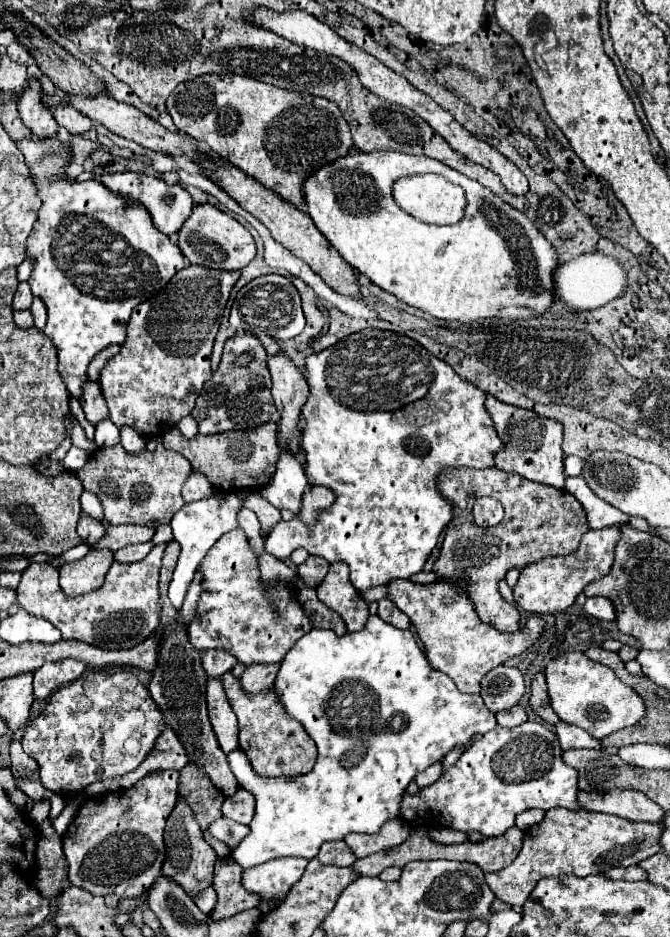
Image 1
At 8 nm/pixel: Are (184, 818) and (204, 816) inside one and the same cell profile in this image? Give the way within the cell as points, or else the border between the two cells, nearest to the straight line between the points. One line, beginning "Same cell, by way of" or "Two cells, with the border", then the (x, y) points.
Two cells, with the border (179, 798), (184, 798), (184, 801), (192, 808), (196, 821), (198, 821), (202, 828), (203, 837), (215, 850), (217, 858)

